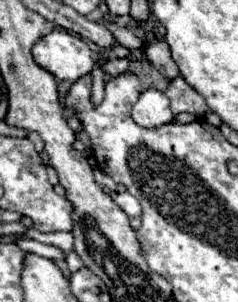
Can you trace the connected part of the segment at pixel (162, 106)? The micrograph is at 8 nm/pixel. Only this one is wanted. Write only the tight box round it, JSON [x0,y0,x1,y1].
[132,89,174,127]

